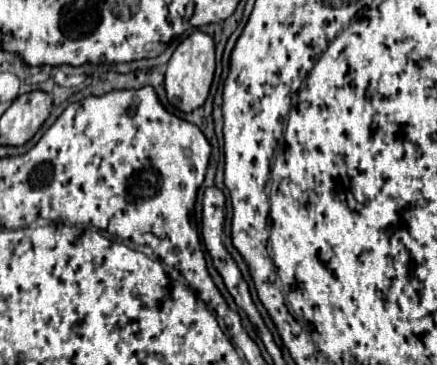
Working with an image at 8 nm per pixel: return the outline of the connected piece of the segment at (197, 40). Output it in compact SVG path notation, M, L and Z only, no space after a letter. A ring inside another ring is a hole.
M192 33L190 37L186 37L176 51L172 53L168 67L166 67L166 97L168 103L174 105L176 109L180 109L182 113L190 113L198 107L204 105L212 79L214 79L214 69L216 69L216 57L214 57L214 41L212 37L208 37L206 33Z

